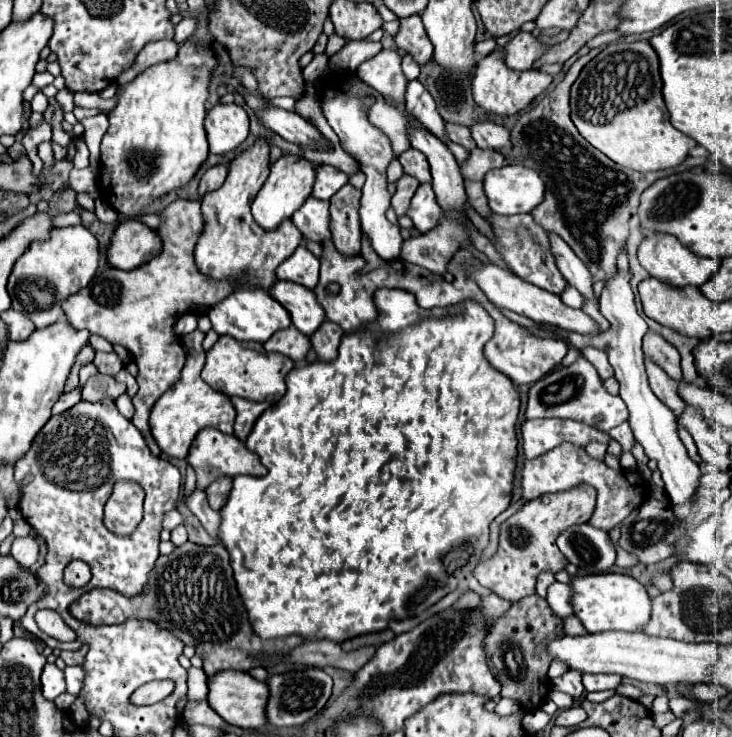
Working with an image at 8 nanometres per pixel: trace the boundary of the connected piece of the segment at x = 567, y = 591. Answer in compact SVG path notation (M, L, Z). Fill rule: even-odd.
M553 583L547 589L547 603L557 617L567 617L567 615L573 613L571 605L569 605L569 597L571 597L571 587L569 585Z

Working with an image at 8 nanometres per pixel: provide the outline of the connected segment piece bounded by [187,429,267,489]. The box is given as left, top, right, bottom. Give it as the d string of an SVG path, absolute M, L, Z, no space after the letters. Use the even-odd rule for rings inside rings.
M217 429L199 431L199 435L195 437L195 443L191 445L187 461L189 461L189 465L193 465L193 469L197 473L197 487L199 489L207 489L221 475L227 475L227 477L235 477L235 475L263 477L267 473L259 455L249 451L241 439L237 439L235 435L225 435Z

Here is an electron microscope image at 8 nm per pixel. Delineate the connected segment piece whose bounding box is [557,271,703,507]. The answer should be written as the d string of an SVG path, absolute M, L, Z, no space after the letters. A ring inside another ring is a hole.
M617 271L617 275L613 275L607 283L605 289L601 293L601 311L603 315L607 315L607 321L611 323L611 331L607 335L579 335L579 333L565 333L565 331L557 331L559 335L567 337L577 349L585 347L585 345L593 345L597 349L603 349L609 355L609 363L615 369L615 377L621 385L621 399L625 401L625 405L629 407L629 423L631 429L635 433L635 439L643 445L645 455L649 459L657 459L657 467L661 471L661 477L665 481L665 491L669 495L671 507L689 503L699 485L701 485L701 469L695 461L691 461L691 457L687 455L685 445L679 439L677 433L677 417L675 413L659 403L659 399L655 399L655 393L651 391L649 383L647 383L647 373L643 371L643 351L641 351L641 339L643 335L649 331L647 323L639 317L637 309L635 309L635 301L633 301L633 291L629 287L629 279L631 275L623 275L621 271Z

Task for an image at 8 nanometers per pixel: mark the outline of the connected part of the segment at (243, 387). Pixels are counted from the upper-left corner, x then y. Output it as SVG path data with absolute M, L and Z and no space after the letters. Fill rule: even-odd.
M221 335L207 351L207 361L201 377L207 385L227 397L243 397L251 401L279 401L285 395L285 377L295 367L291 359L281 353L267 353L261 343L237 341L231 335Z

